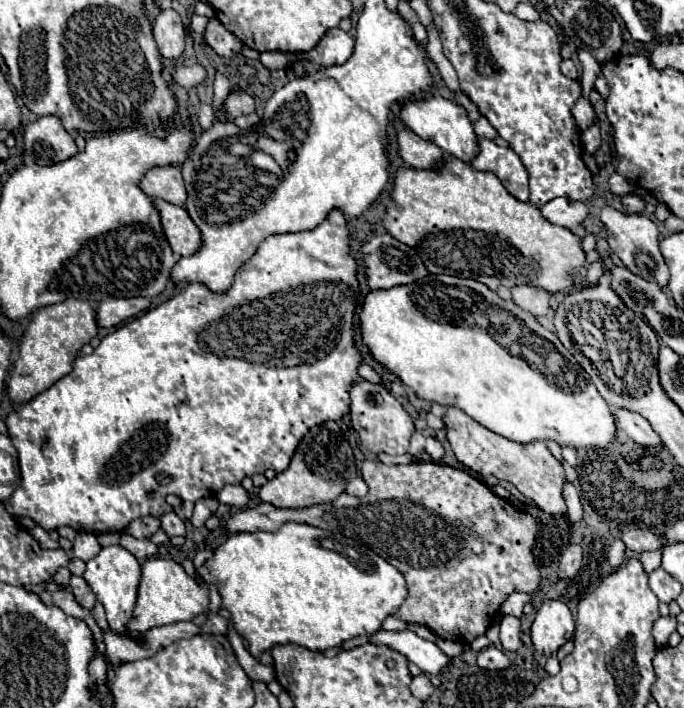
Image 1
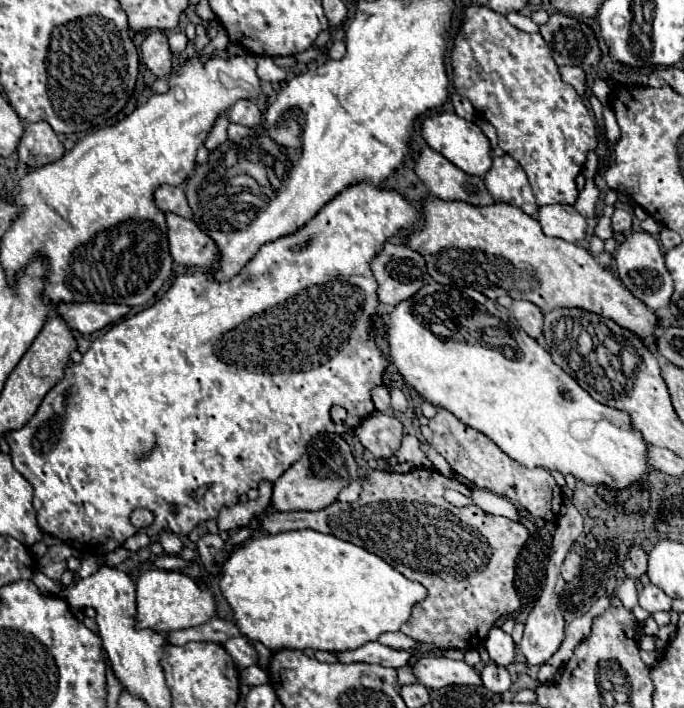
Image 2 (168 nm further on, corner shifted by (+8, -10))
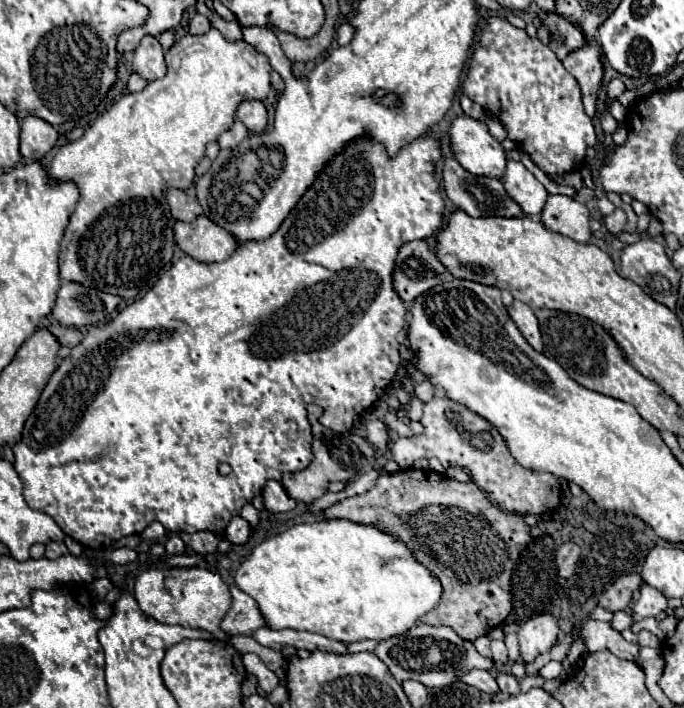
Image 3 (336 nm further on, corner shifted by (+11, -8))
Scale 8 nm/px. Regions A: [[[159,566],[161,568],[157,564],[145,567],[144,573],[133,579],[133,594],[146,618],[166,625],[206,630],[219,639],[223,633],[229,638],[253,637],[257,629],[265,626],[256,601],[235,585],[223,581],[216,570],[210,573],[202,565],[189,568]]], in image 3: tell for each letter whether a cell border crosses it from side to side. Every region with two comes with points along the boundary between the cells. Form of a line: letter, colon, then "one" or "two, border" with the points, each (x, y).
A: two, border (230, 584), (228, 586), (230, 604), (218, 622), (219, 628), (224, 632)

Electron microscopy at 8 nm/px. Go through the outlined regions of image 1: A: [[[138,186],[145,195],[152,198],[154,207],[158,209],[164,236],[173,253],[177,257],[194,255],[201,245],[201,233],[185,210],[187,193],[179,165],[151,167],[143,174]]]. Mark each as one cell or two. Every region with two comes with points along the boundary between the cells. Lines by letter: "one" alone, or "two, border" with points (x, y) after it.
A: two, border (152, 198), (157, 197), (183, 206)

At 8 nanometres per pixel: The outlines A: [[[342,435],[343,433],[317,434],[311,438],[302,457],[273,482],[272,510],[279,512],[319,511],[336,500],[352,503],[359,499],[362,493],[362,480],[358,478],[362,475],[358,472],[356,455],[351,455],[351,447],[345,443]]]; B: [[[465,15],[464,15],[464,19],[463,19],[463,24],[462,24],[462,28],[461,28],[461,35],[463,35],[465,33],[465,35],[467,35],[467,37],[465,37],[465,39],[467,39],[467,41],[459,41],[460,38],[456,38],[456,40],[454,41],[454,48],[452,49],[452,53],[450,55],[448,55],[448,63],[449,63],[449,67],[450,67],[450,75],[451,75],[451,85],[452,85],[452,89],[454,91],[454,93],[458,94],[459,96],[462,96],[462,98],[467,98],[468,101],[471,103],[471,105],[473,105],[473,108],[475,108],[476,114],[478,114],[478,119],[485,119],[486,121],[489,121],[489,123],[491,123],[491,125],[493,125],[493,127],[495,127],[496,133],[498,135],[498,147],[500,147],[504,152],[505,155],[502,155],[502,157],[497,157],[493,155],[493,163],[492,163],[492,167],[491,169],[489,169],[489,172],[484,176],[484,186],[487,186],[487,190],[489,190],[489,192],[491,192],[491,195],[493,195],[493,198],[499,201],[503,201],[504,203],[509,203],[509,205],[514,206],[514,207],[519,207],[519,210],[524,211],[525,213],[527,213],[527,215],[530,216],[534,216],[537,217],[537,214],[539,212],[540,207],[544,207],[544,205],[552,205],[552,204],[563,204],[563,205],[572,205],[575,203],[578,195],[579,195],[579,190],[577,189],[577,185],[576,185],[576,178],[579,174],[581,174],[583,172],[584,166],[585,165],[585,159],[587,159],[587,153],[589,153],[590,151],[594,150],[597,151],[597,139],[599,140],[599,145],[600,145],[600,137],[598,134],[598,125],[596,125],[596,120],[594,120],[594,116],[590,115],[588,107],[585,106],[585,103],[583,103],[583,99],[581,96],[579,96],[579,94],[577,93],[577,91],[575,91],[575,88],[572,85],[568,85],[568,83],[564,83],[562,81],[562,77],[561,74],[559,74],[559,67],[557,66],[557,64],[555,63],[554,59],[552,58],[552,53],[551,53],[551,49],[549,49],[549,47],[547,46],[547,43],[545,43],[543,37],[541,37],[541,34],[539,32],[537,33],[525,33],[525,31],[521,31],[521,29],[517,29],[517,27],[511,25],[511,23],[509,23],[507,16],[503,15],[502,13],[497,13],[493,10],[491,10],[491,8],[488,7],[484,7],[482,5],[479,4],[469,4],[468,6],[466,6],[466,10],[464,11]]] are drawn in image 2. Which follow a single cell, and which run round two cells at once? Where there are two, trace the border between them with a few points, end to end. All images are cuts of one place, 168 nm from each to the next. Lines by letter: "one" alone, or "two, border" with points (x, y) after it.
A: two, border (357, 479), (354, 478), (347, 484), (338, 493), (337, 499)
B: two, border (505, 154), (508, 154), (523, 169), (530, 183), (536, 205), (539, 208)

